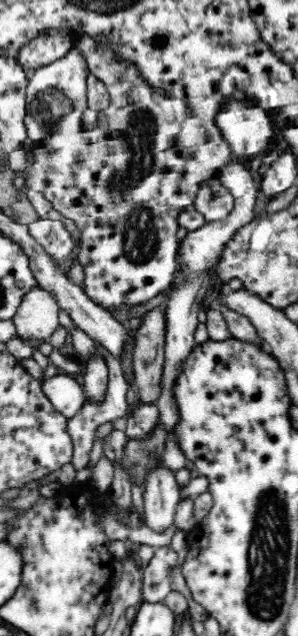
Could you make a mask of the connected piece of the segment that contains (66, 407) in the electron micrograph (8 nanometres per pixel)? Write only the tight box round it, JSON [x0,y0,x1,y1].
[41,374,85,419]

